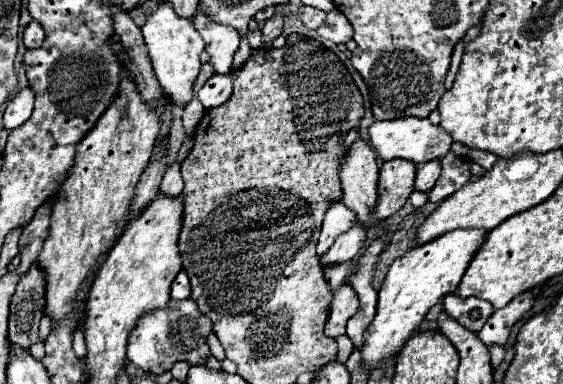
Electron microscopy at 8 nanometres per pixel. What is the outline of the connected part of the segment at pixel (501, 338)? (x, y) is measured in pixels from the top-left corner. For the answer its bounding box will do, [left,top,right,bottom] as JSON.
[479,291,533,345]

